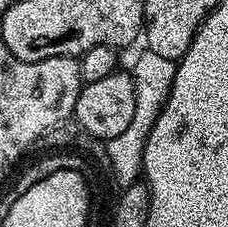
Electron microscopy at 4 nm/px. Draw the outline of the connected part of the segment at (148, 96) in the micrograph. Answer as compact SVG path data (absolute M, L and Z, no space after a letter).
M148 48L142 49L142 53L136 58L129 73L134 83L135 111L127 129L106 141L106 161L109 162L111 170L120 183L120 187L133 185L142 175L143 148L146 147L147 136L170 95L171 84L174 83L175 72L177 71L176 61L172 58L151 52Z

